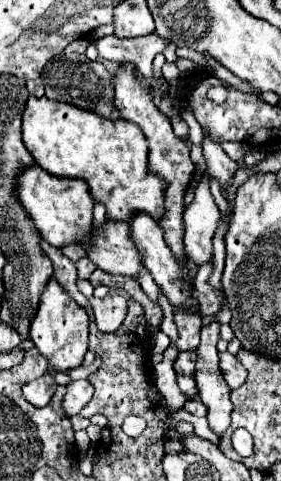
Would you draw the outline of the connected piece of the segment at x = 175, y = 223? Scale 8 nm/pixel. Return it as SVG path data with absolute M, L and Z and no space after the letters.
M121 63L115 77L113 77L113 85L115 85L115 107L119 109L121 117L125 121L137 123L141 127L141 131L145 133L145 139L149 143L149 171L161 175L169 187L165 191L165 217L159 221L159 225L165 231L165 241L171 247L171 251L175 253L175 257L185 257L185 249L183 249L183 195L185 189L191 181L191 175L195 171L195 165L189 157L189 149L187 145L181 141L181 137L177 137L171 129L169 117L165 117L153 103L153 97L145 91L145 87L137 81L137 69L131 63Z

